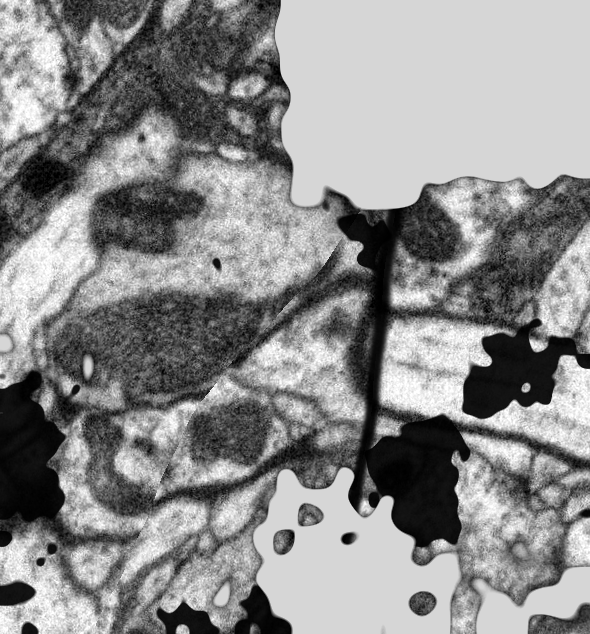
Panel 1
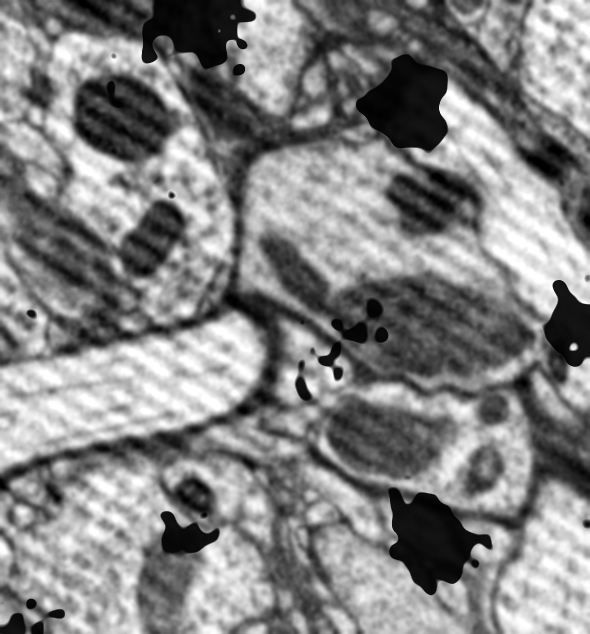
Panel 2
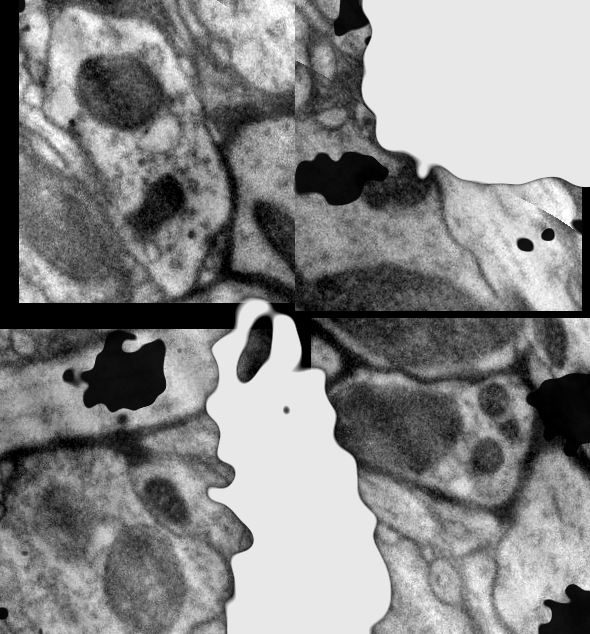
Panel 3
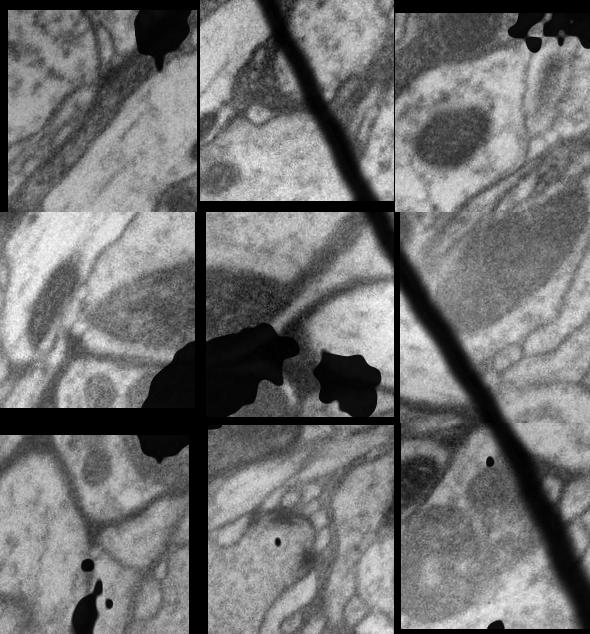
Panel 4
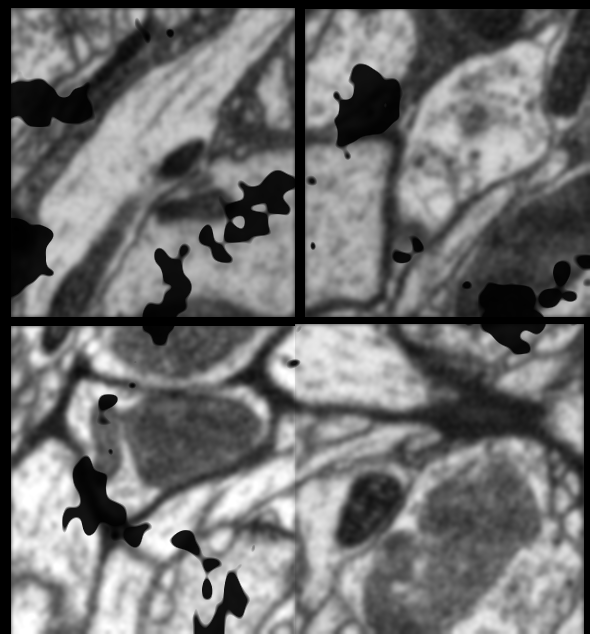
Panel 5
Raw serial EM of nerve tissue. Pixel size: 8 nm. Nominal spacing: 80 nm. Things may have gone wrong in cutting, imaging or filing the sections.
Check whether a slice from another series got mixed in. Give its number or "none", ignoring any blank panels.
none

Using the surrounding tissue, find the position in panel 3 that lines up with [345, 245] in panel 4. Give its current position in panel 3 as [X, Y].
[279, 240]

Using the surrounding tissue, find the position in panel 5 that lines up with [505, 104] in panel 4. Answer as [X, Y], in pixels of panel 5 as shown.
[530, 92]

